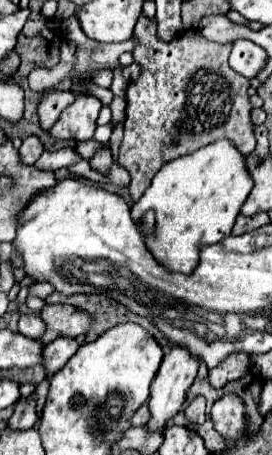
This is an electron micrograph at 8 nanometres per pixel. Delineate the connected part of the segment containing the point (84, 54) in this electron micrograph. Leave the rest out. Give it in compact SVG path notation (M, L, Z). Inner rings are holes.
M70 16L68 20L62 22L62 32L68 40L72 40L76 44L76 62L74 62L74 68L72 68L72 92L76 96L82 96L82 94L90 94L90 82L94 80L96 72L108 68L112 70L112 85L110 90L115 96L124 96L127 88L127 82L122 76L122 66L118 62L120 54L122 52L132 52L132 46L136 46L136 40L130 38L126 42L120 42L120 44L100 44L96 40L90 40L86 34L82 34L82 28L80 28L80 22L76 16Z

